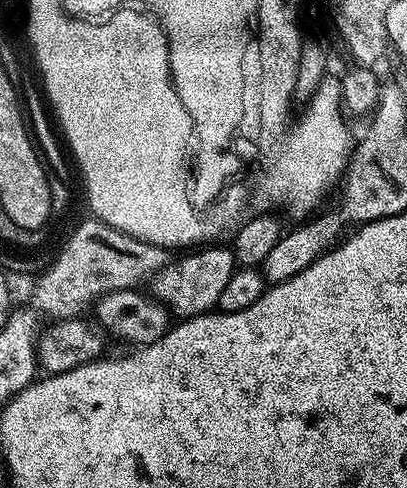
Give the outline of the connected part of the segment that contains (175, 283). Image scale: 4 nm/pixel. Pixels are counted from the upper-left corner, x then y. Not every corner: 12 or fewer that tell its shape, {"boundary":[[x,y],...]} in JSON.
{"boundary":[[203,245],[159,271],[157,298],[176,316],[206,315],[237,264]]}

